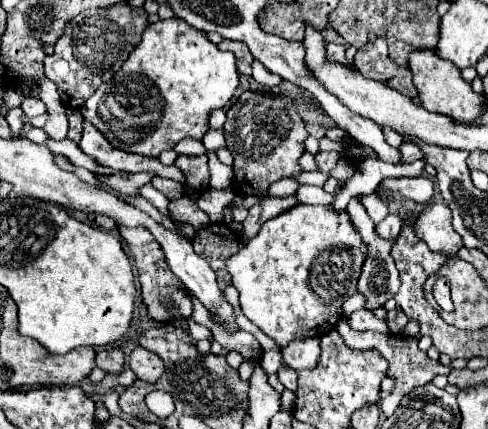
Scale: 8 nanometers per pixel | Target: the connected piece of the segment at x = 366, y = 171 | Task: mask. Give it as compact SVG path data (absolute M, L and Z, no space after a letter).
M369 159L357 165L355 175L347 185L341 187L337 199L333 201L335 209L345 209L347 203L351 201L353 195L369 195L379 189L379 183L385 177L411 177L411 175L421 175L425 169L425 161L419 159L409 165L391 165L383 163L381 159Z

